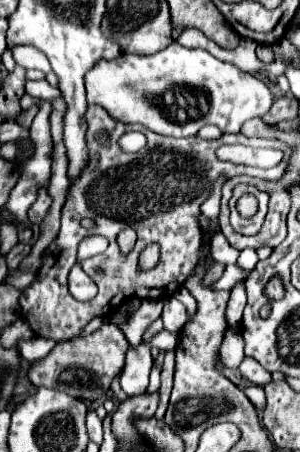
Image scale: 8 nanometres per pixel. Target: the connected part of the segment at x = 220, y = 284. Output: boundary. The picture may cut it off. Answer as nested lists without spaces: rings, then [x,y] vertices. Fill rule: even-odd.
[[[234,261],[234,263],[230,263],[230,265],[226,267],[224,275],[214,283],[214,289],[216,289],[216,291],[230,291],[236,283],[246,281],[246,277],[248,277],[248,273],[246,273],[244,269],[240,269],[240,267],[236,265],[236,261]]]

